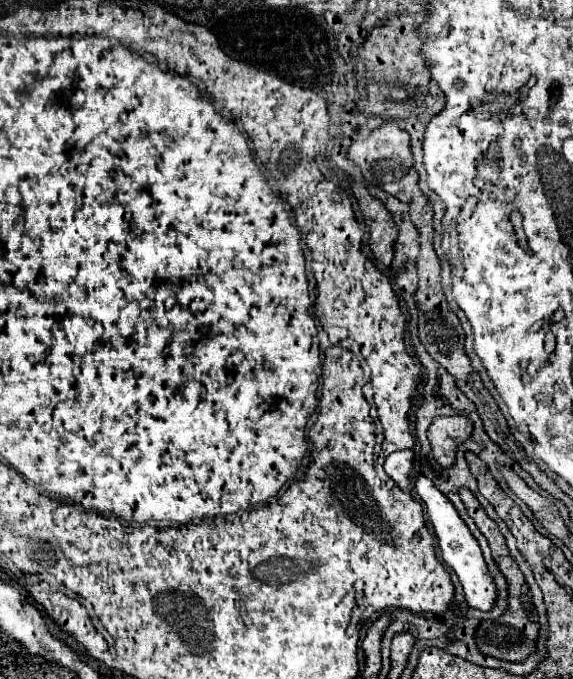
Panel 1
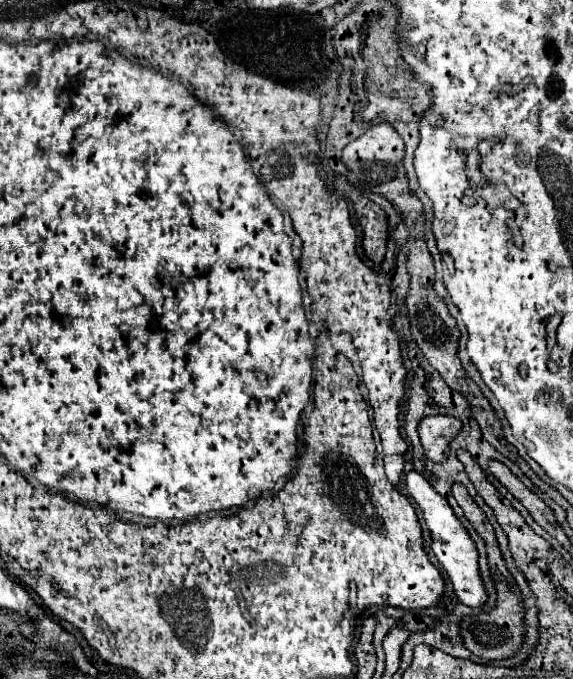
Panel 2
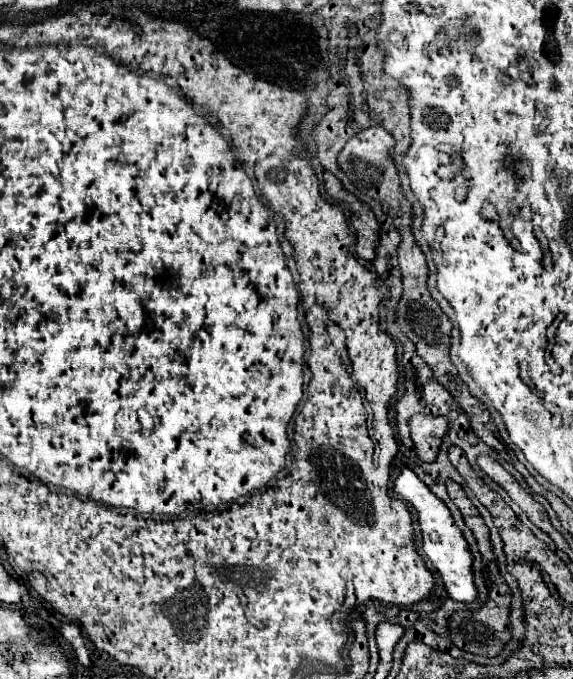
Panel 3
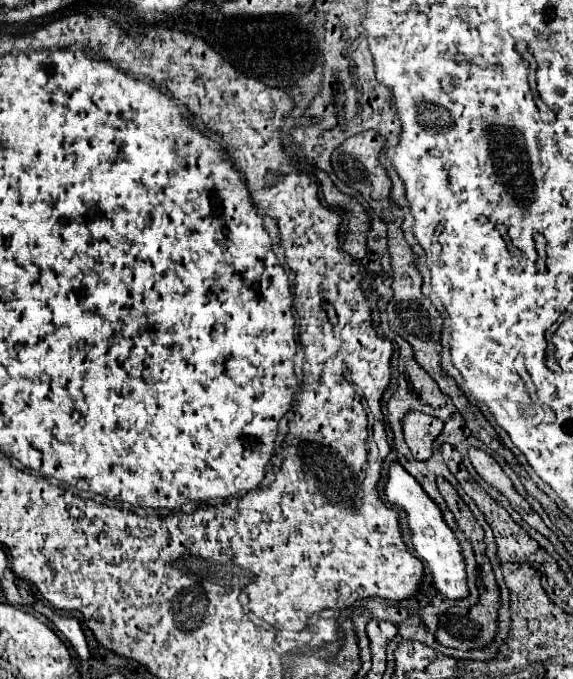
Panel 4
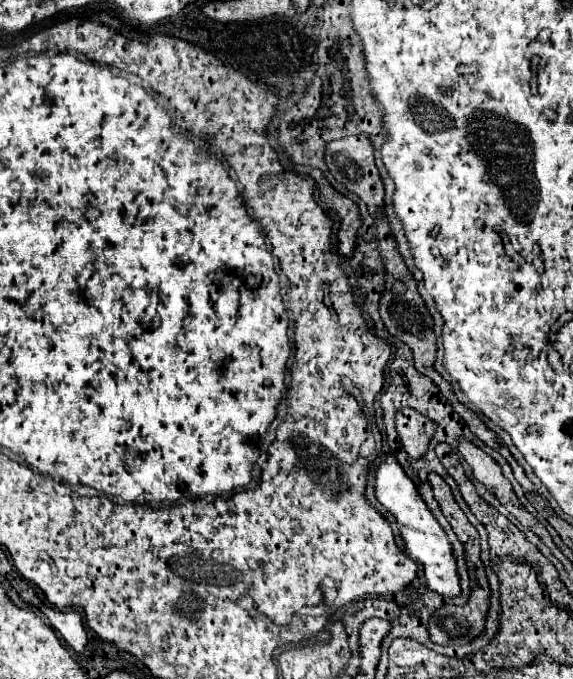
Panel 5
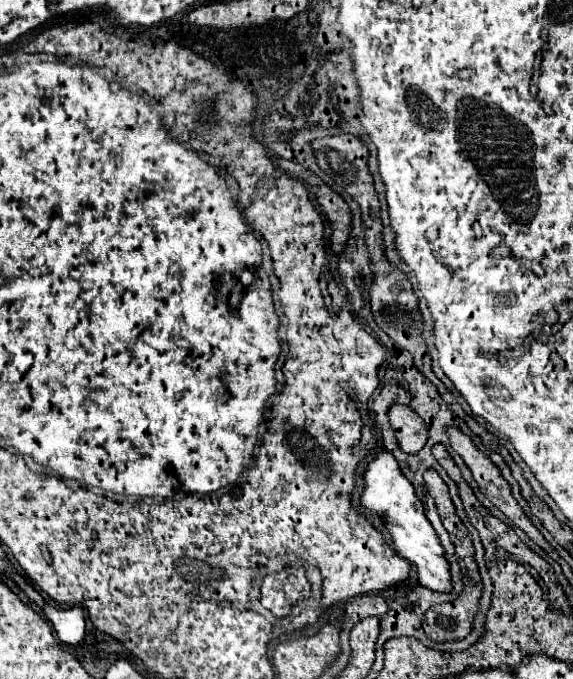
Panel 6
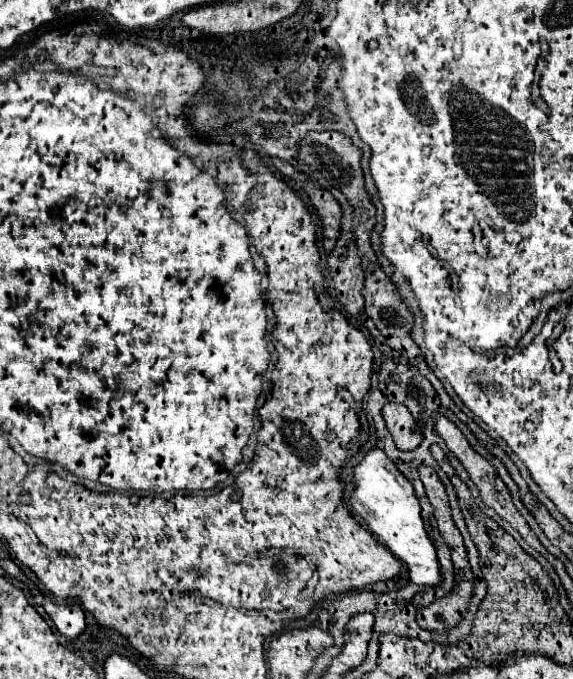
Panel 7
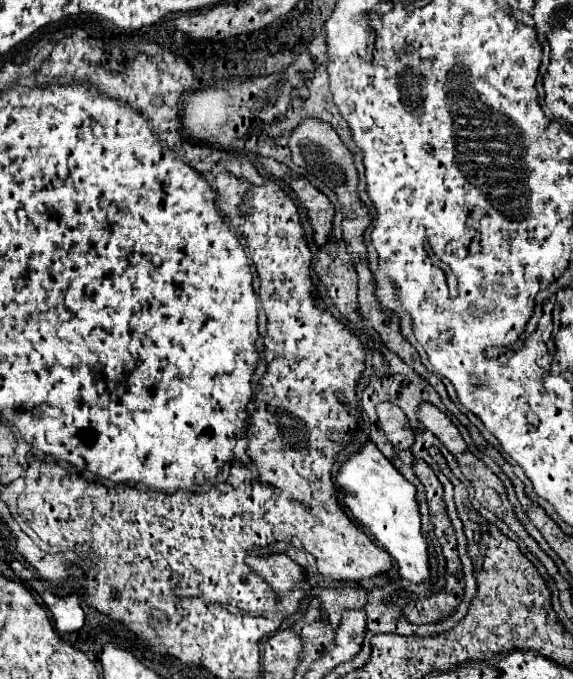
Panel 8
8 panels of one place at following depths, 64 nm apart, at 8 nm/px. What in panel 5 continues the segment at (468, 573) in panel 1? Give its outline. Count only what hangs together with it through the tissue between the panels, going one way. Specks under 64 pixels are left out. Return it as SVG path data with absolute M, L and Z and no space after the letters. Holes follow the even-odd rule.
M388 454L384 458L384 462L380 462L374 468L372 474L374 474L374 480L376 480L374 496L376 496L378 504L384 508L384 512L396 522L406 554L424 568L426 586L430 590L442 594L442 596L450 596L450 598L458 596L460 594L460 584L458 584L458 572L456 572L456 560L452 556L452 548L446 540L444 530L434 520L426 502L416 492L414 482L404 474L402 466L398 464L398 460L392 454Z

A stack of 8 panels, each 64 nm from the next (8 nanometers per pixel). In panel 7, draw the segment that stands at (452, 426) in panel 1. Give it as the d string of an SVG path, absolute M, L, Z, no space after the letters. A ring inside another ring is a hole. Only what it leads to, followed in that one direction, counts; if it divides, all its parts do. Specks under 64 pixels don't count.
M388 402L382 408L382 418L384 418L386 428L392 434L398 450L414 450L420 444L422 434L418 432L416 420L408 412L408 408L404 408L402 404L396 404L396 402Z

